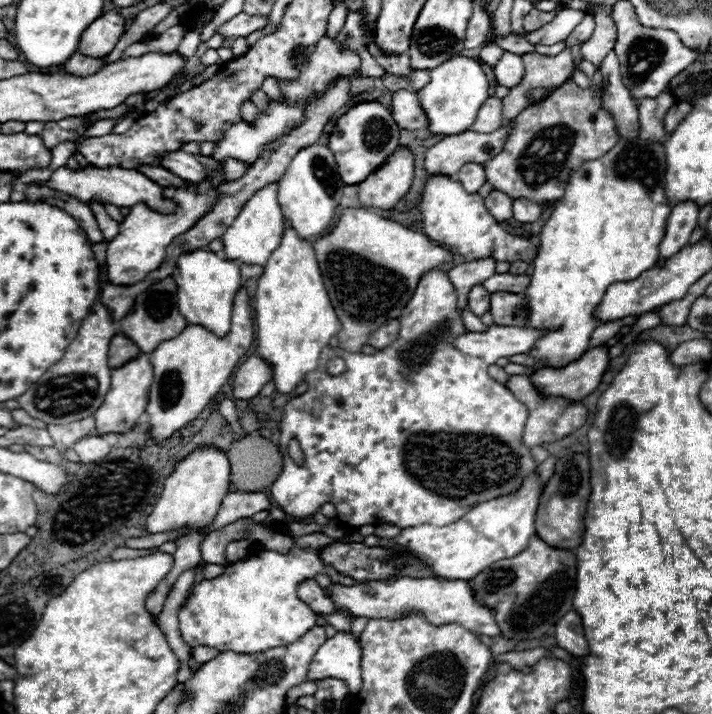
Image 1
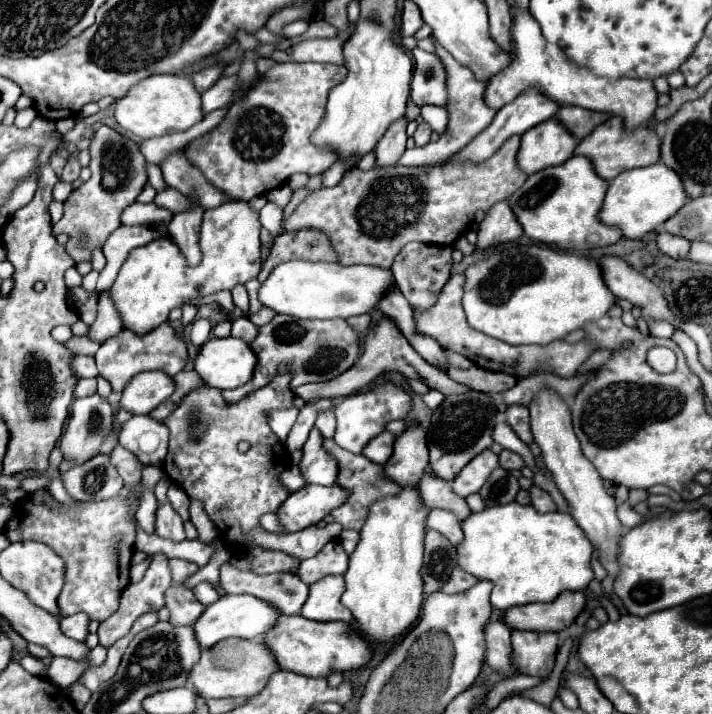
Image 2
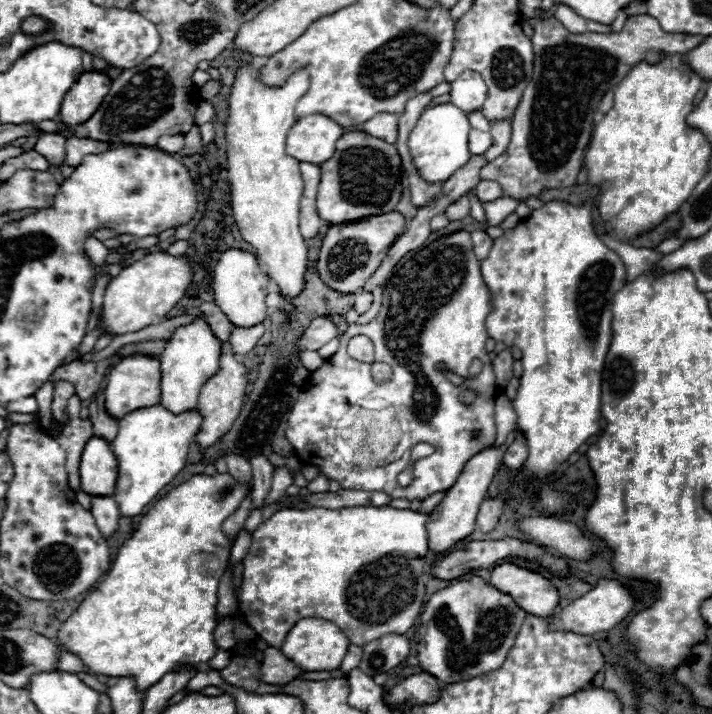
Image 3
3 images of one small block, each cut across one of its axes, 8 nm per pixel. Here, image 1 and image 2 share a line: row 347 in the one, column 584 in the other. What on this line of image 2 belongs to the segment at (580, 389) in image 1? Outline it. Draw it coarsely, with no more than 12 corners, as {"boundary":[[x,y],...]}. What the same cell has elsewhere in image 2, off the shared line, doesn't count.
{"boundary":[[584,592],[552,604],[508,608],[510,630],[560,632],[576,620]]}

